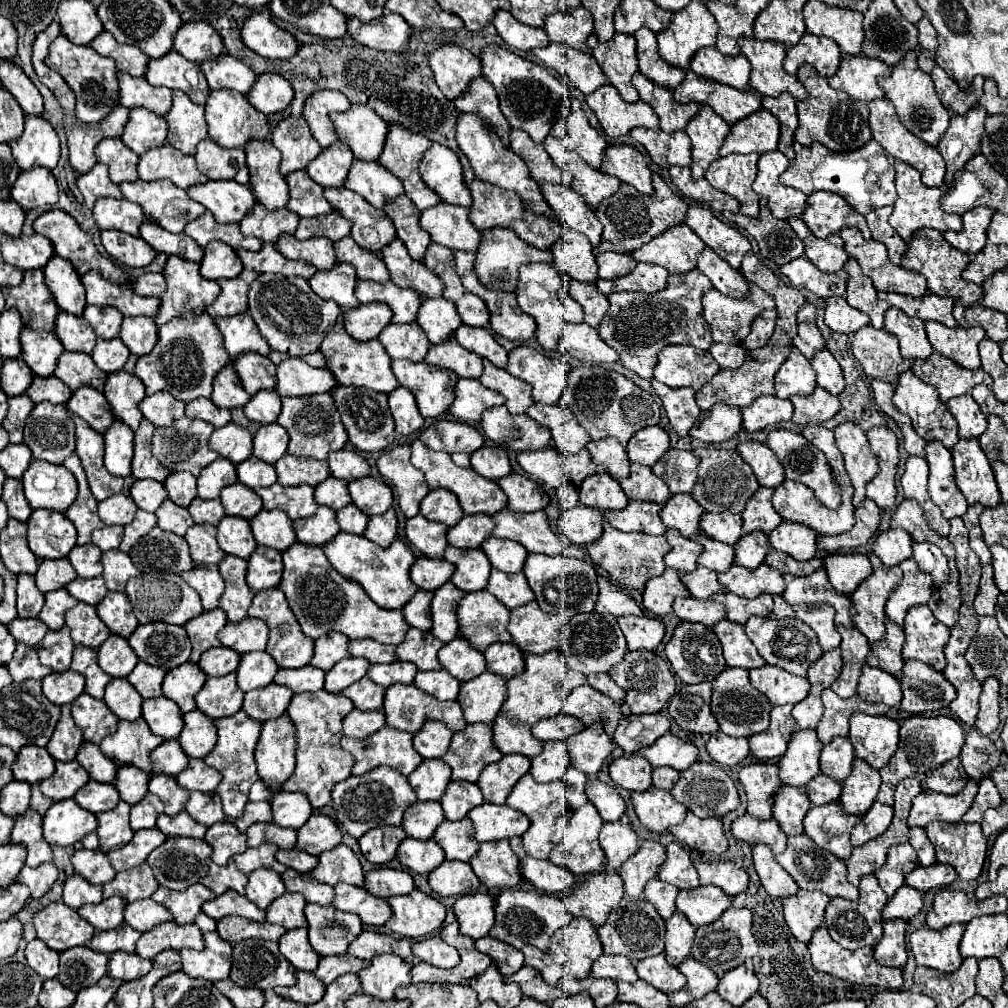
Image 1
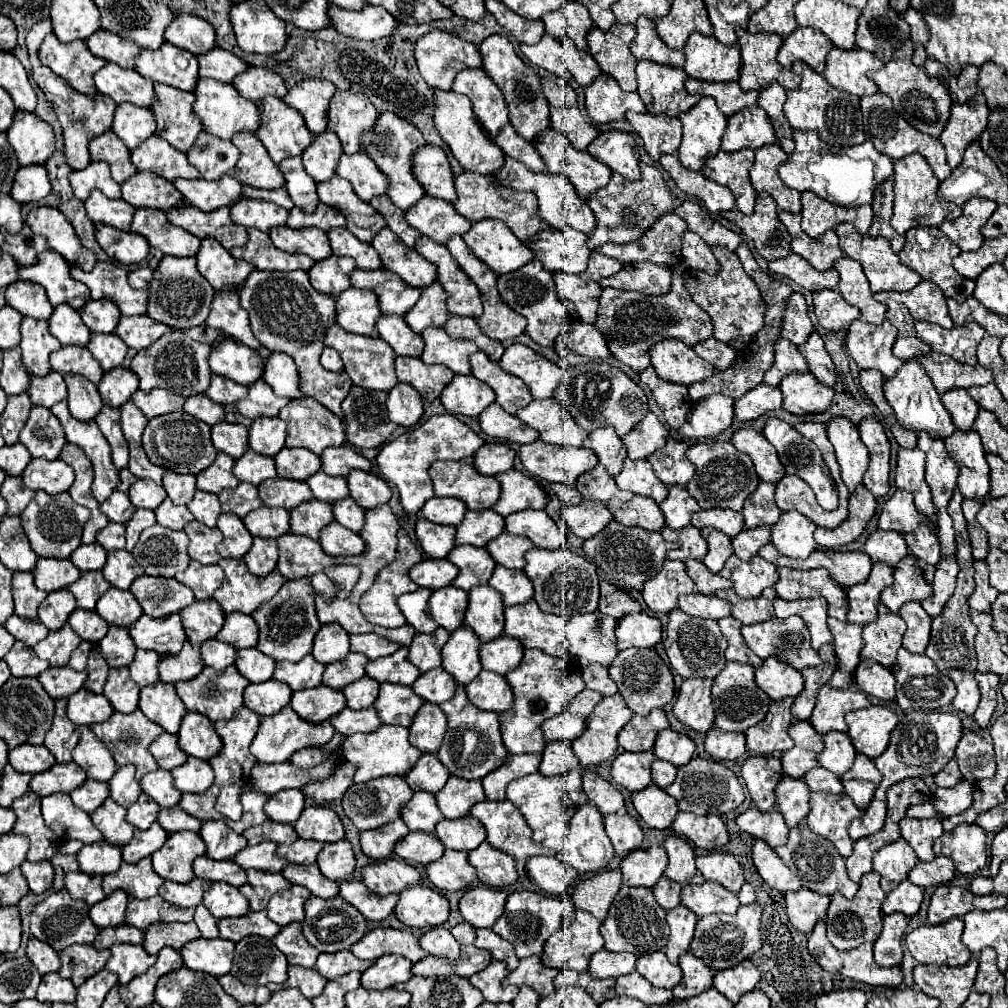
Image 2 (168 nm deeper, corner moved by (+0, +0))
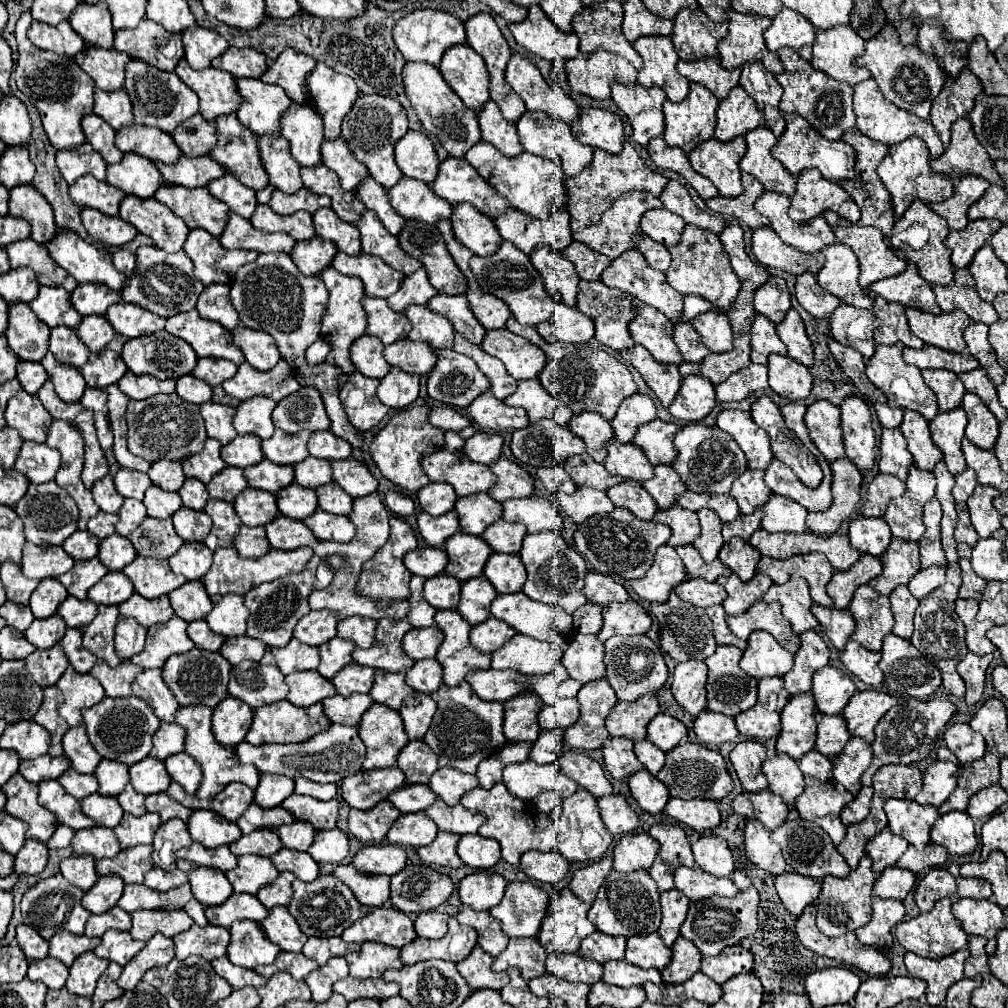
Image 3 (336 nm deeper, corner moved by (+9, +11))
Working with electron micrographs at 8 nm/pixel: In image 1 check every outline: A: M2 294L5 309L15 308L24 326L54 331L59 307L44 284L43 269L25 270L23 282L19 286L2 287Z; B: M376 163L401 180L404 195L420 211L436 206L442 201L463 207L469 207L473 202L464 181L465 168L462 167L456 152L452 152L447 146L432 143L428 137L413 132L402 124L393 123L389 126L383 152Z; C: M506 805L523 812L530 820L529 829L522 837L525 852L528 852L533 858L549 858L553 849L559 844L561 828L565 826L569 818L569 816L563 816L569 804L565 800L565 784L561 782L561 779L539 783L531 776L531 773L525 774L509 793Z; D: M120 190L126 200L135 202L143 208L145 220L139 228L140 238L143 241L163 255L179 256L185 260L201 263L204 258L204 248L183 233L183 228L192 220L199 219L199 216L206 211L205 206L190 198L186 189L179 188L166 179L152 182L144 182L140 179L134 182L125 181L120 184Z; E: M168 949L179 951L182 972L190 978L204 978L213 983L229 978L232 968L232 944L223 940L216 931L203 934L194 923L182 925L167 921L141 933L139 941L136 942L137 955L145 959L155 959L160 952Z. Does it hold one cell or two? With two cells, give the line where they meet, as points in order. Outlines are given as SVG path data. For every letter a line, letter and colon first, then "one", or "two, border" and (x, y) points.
A: one
B: two, border (432, 143), (420, 159), (417, 171), (420, 178), (441, 201)
C: one
D: two, border (145, 219), (155, 221), (169, 231), (182, 233)
E: two, border (203, 934), (203, 946), (199, 950), (184, 948), (179, 951)

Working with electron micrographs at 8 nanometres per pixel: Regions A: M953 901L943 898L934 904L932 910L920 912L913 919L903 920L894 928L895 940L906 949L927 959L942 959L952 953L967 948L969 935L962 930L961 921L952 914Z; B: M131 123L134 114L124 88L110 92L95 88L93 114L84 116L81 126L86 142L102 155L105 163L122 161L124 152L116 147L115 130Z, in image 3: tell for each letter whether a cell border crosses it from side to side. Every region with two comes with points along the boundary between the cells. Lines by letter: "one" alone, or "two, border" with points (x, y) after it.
A: one
B: two, border (93, 114), (97, 114), (114, 130)

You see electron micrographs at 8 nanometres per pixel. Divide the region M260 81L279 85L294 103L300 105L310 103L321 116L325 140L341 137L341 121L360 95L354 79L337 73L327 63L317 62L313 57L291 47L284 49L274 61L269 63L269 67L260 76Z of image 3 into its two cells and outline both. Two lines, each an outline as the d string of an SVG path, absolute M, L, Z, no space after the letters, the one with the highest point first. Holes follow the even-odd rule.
M288 47L269 63L260 81L279 85L291 101L305 105L310 103L305 78L316 63L313 57Z
M317 62L305 80L310 105L323 121L325 140L338 139L341 121L360 95L358 86L354 79L337 73L324 62Z

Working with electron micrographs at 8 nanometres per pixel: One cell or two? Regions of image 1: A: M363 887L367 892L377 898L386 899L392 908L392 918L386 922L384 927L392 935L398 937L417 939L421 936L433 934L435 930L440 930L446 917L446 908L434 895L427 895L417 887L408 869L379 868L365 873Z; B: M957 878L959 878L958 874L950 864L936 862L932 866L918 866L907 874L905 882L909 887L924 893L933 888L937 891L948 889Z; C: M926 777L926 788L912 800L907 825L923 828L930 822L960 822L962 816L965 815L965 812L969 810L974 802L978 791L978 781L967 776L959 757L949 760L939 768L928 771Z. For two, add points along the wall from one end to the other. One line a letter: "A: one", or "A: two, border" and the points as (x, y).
A: two, border (416, 887), (407, 893), (392, 895), (386, 899)
B: one
C: two, border (969, 778), (957, 793), (948, 794), (925, 788)

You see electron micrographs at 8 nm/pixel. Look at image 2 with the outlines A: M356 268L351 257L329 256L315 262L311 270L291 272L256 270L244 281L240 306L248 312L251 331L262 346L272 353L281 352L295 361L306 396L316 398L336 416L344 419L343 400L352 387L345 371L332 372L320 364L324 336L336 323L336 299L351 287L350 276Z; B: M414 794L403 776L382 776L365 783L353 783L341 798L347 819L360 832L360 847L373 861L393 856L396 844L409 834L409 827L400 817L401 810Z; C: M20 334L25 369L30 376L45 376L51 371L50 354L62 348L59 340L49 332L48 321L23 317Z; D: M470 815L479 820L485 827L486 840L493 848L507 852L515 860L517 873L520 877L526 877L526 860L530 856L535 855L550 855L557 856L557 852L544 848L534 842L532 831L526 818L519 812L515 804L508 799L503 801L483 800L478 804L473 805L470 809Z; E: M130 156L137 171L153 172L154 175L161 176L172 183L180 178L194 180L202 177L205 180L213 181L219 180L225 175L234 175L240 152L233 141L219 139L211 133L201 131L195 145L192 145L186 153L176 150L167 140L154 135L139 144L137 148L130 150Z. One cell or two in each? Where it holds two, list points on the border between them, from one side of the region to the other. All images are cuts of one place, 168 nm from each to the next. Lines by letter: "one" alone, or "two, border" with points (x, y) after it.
A: two, border (307, 271), (306, 274), (310, 285), (316, 291), (331, 295), (335, 299)
B: two, border (400, 817), (380, 825), (360, 832)
C: one
D: one
E: two, border (186, 153), (188, 161), (202, 176)

